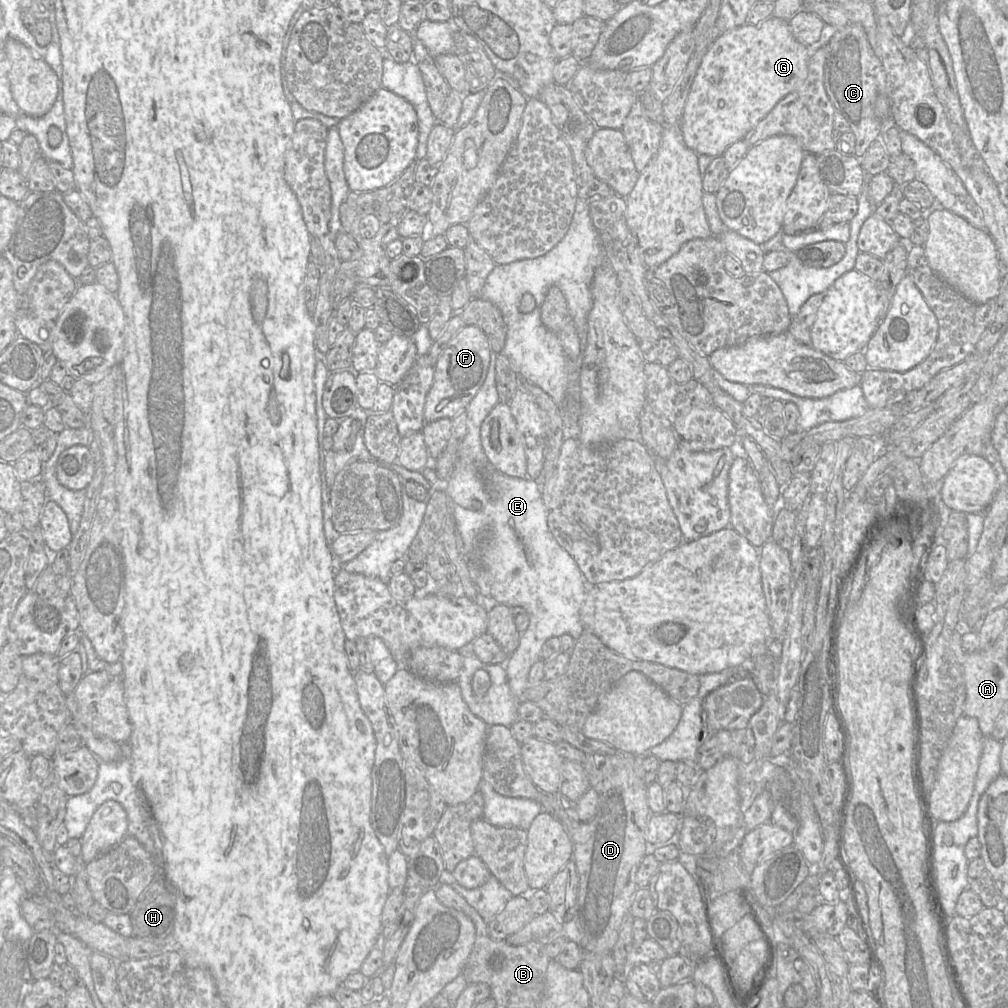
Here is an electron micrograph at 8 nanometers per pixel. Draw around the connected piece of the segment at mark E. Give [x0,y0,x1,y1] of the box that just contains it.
[445,352,589,727]

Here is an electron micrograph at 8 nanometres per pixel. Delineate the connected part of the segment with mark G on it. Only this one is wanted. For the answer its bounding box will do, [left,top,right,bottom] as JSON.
[680,15,810,157]

